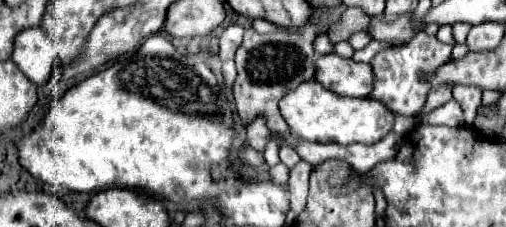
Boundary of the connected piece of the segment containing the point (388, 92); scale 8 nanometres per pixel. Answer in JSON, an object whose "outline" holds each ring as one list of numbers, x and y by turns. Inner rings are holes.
{"outline":[[414,36,410,44,398,46,398,48,388,48,384,54,376,54,372,58,372,68,376,74,374,82,374,92,372,96,376,100,382,100,390,110,402,116,418,116,426,104,426,96,430,92,430,82,428,78,442,66,446,64,452,56,452,46,446,46,438,40,426,40,432,36]]}

